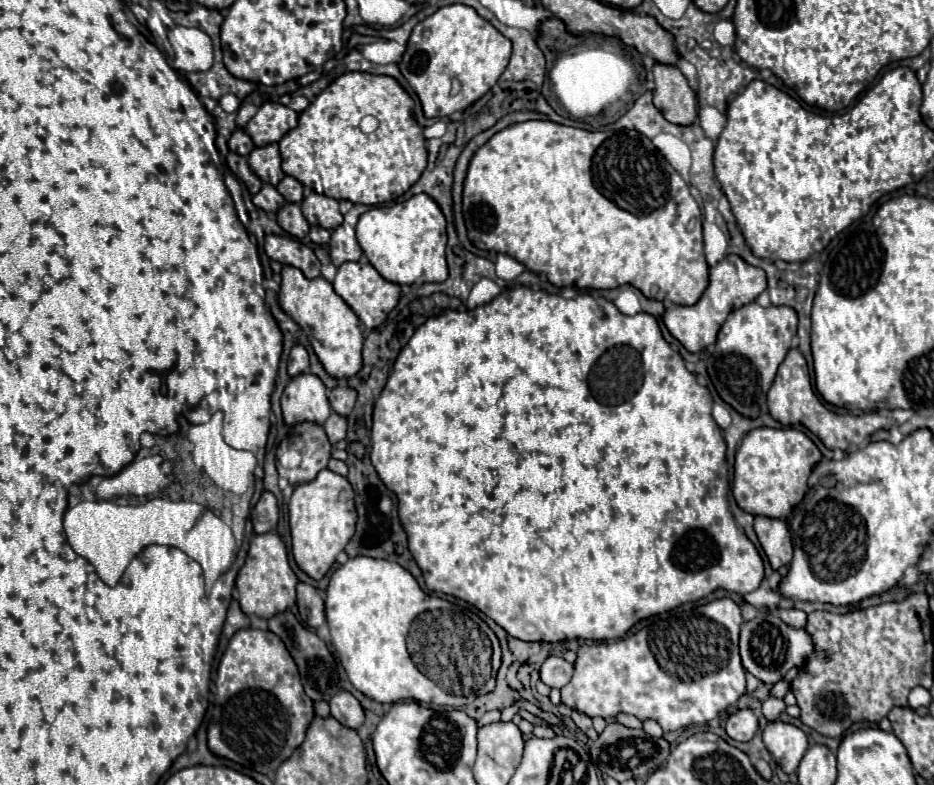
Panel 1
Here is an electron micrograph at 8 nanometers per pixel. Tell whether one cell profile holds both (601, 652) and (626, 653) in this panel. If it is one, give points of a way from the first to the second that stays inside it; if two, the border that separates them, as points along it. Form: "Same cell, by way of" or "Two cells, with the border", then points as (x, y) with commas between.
Same cell, by way of (613, 655)

